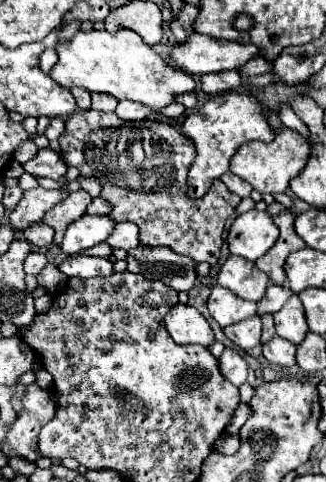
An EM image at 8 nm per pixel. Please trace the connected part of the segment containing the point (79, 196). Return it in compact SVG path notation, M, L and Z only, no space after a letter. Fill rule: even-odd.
M76 191L70 193L64 201L60 201L58 205L54 205L46 215L44 215L44 223L50 225L56 235L54 235L54 245L62 243L62 237L66 233L66 227L70 223L74 223L76 219L80 219L86 213L86 207L92 203L92 197L86 191Z

